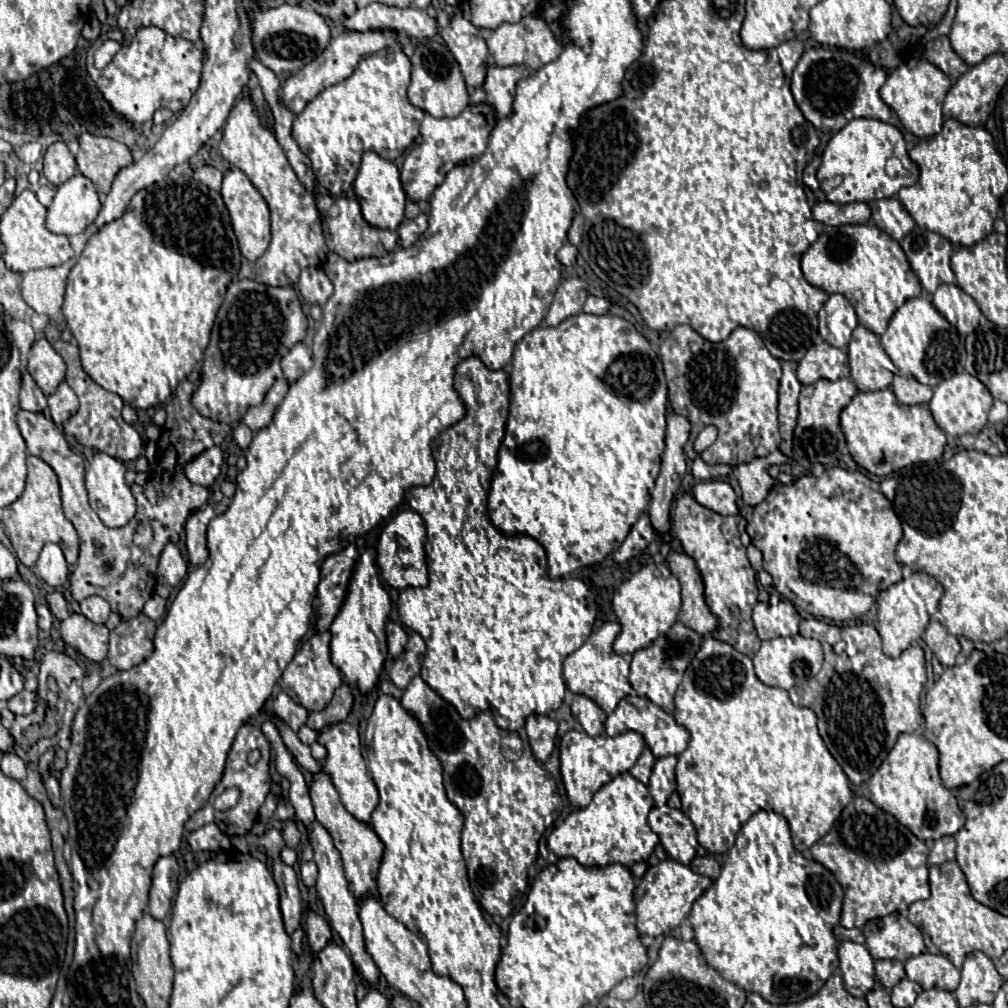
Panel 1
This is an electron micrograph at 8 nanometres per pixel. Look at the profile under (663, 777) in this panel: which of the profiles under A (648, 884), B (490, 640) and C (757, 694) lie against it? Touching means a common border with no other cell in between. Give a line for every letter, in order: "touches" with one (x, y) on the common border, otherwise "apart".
A: apart
B: apart
C: touches (674, 774)

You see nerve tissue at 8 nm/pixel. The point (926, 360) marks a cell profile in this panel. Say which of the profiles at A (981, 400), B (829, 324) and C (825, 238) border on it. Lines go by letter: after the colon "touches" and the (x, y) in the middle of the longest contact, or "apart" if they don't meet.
A: touches (948, 377)
B: apart
C: touches (897, 309)

